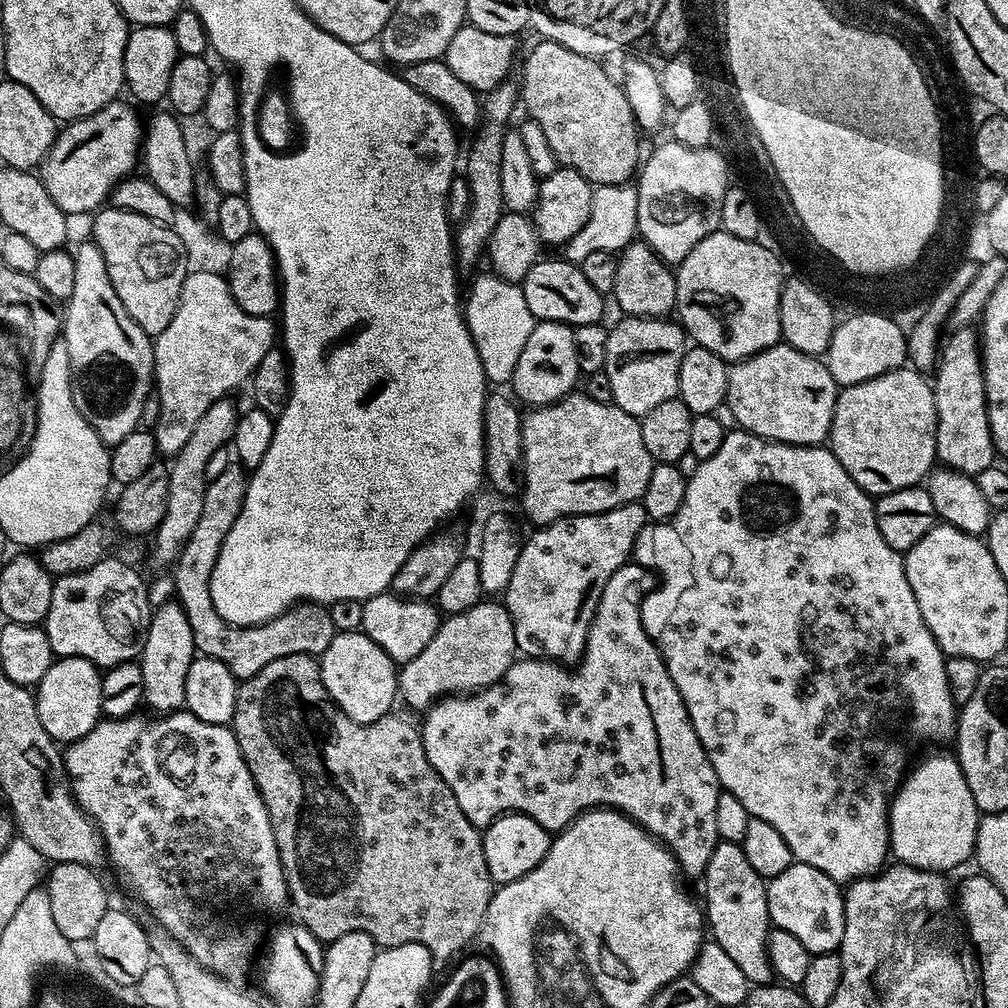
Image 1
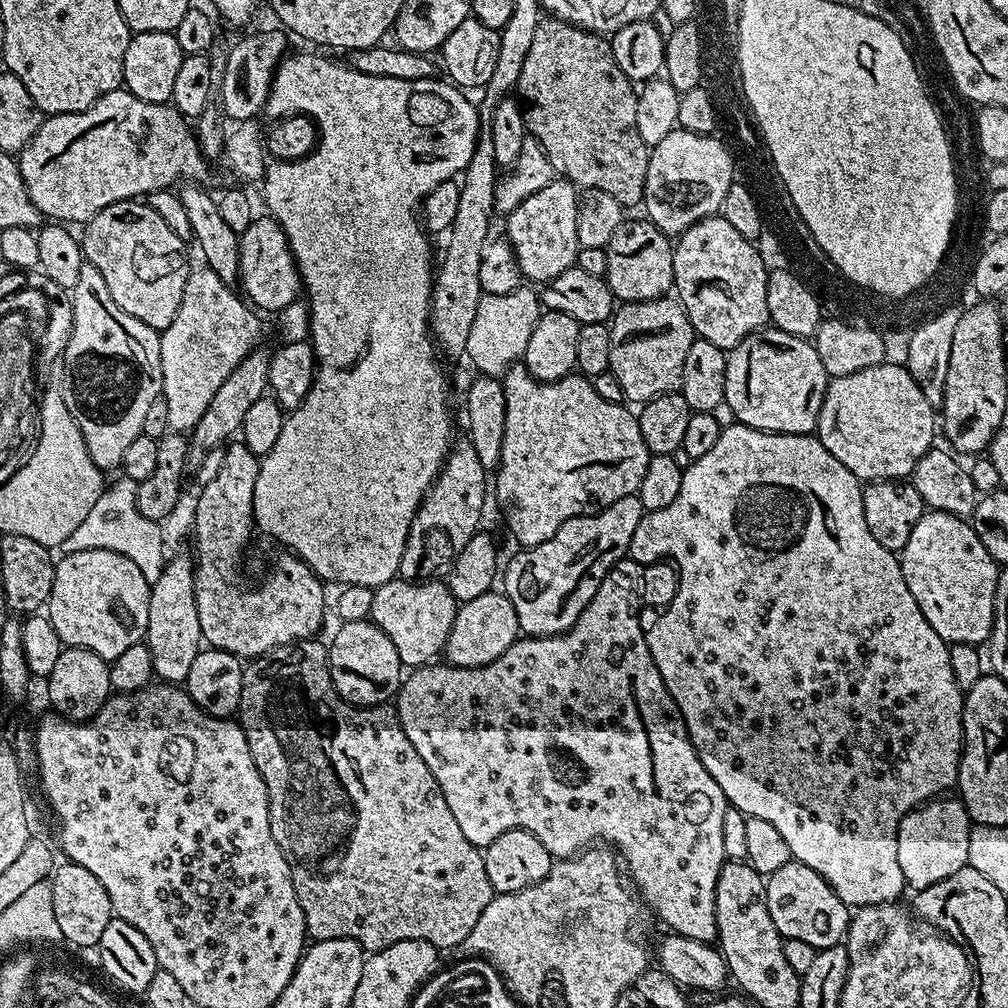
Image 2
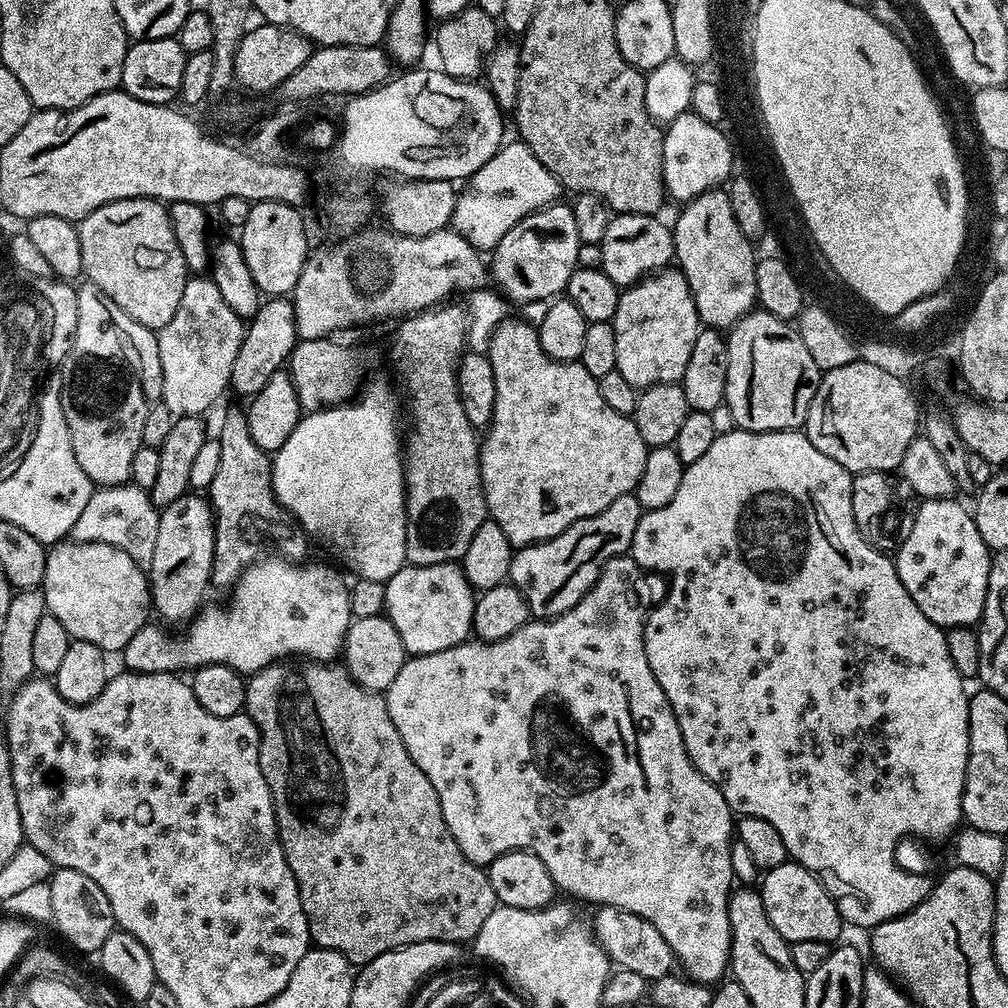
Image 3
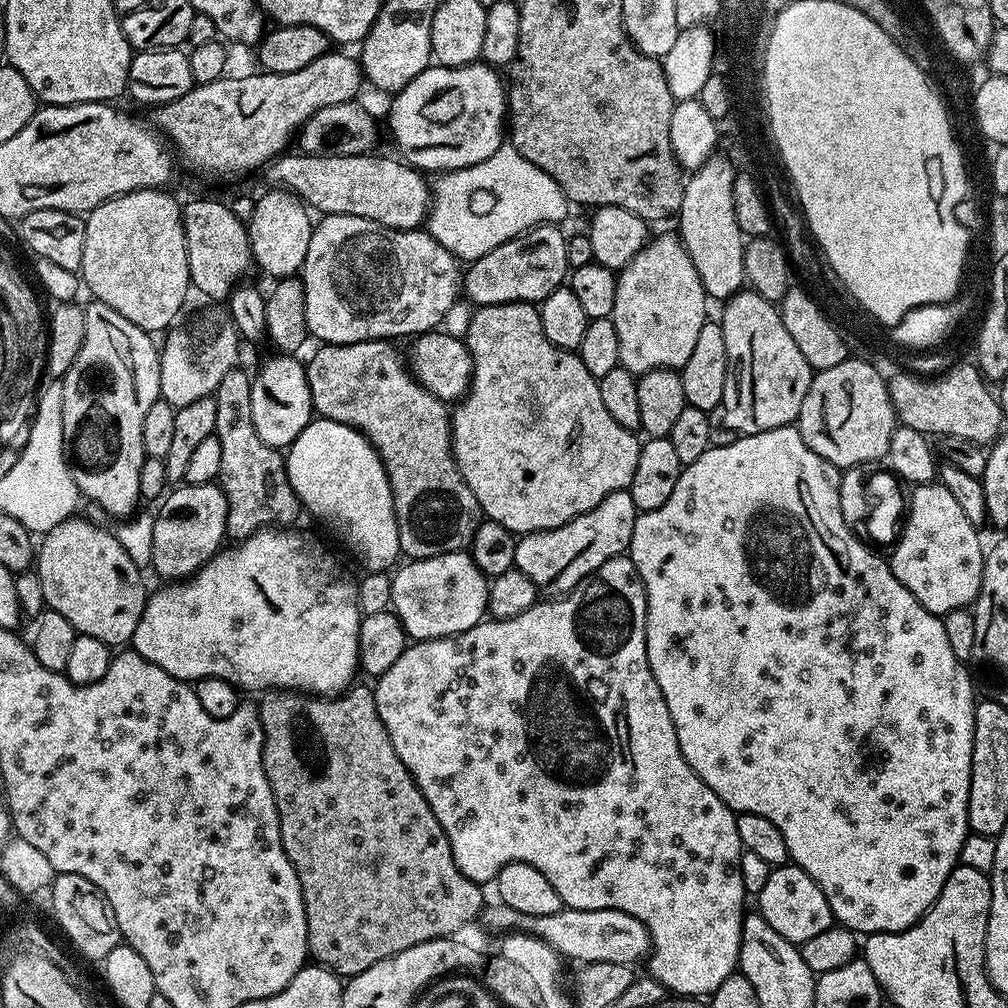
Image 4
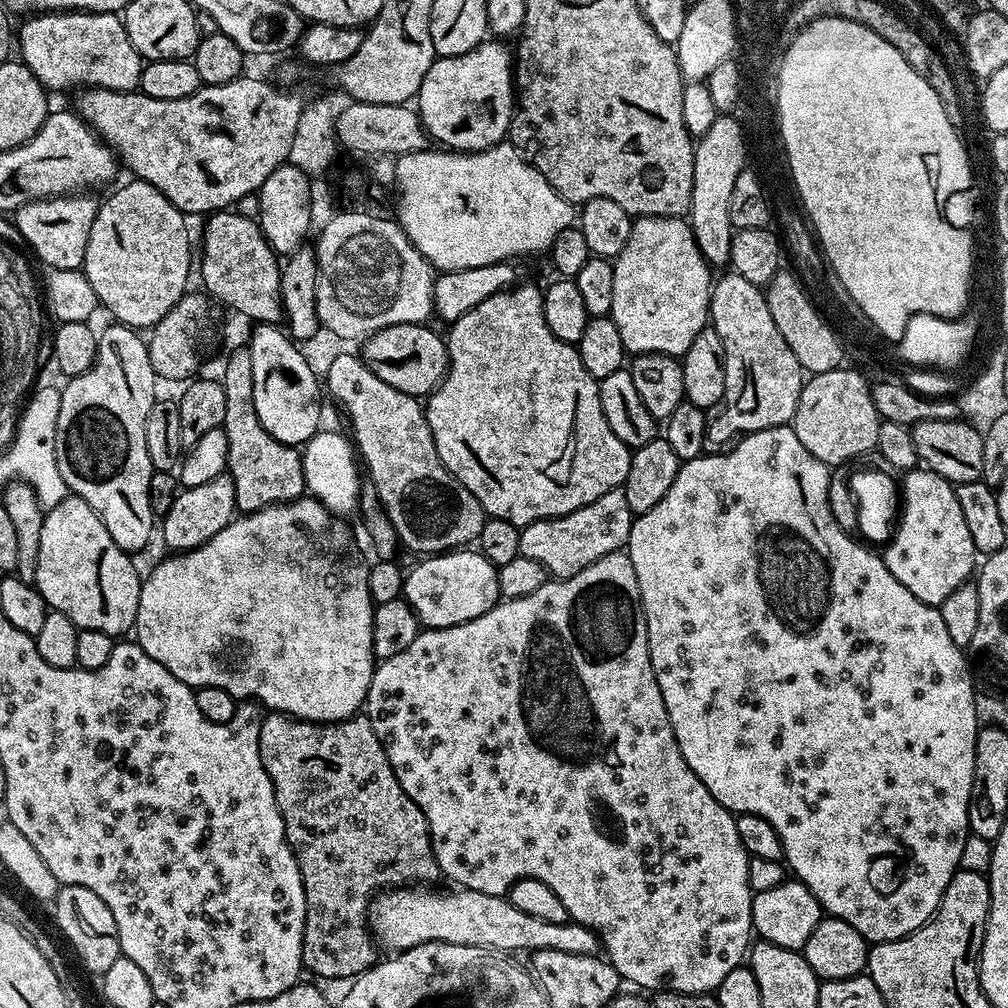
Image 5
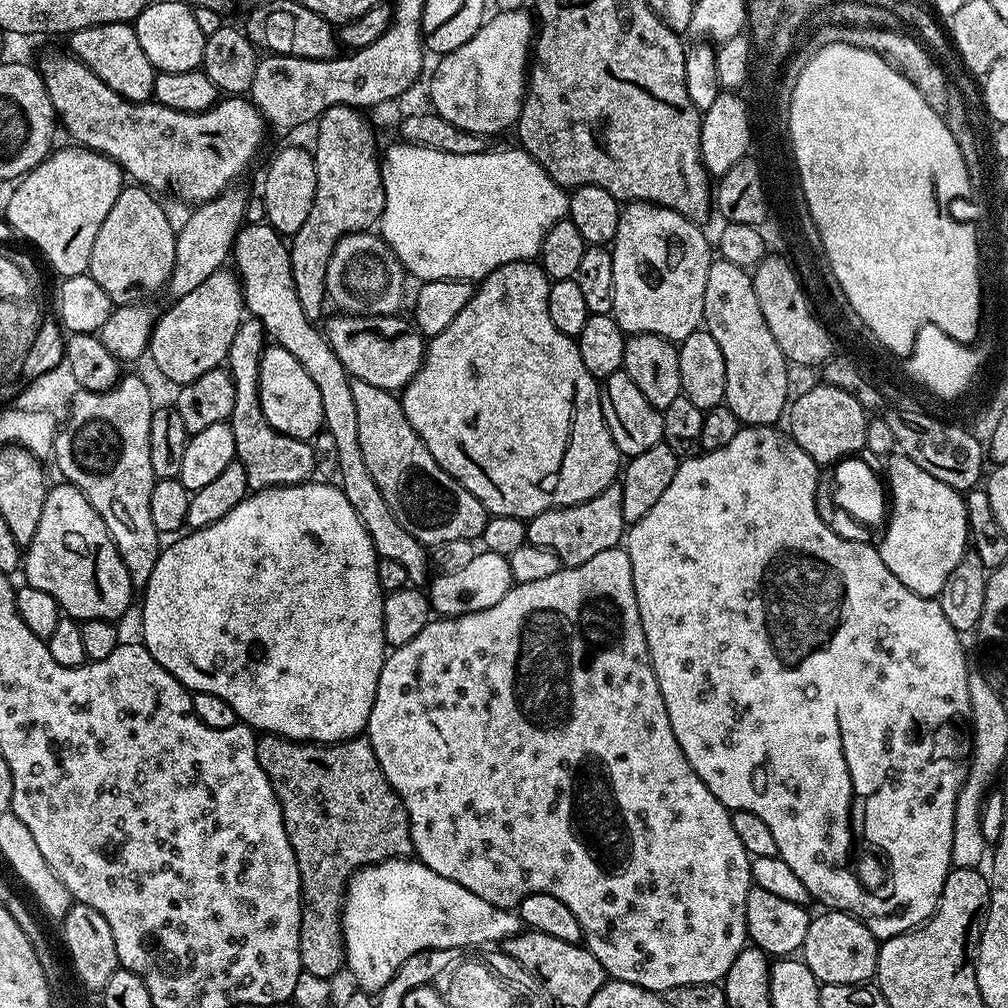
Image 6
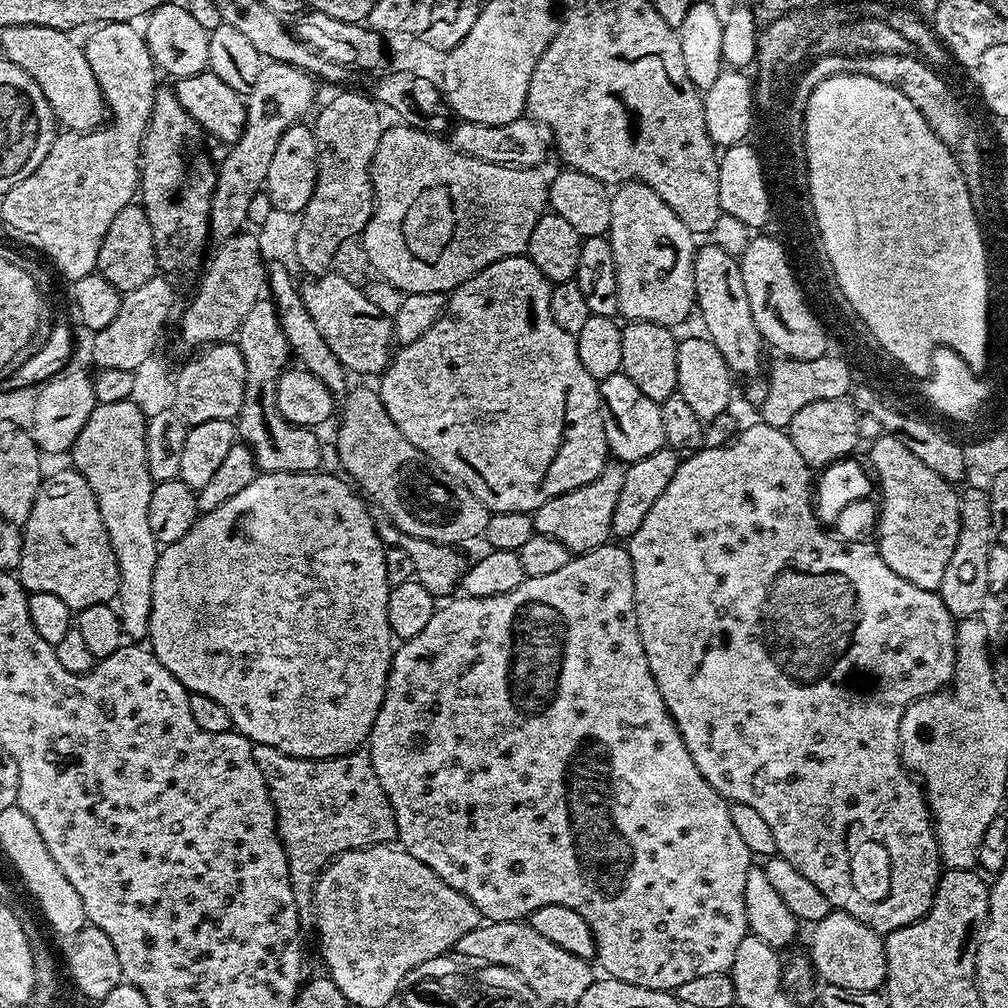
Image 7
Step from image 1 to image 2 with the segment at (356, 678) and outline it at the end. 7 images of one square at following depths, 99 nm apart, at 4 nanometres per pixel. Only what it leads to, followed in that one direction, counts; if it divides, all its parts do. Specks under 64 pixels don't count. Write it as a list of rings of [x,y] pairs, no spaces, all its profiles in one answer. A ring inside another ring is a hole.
[[[371,619],[341,623],[339,627],[336,637],[328,644],[328,669],[338,694],[357,706],[387,705],[402,683],[402,665],[394,642]]]

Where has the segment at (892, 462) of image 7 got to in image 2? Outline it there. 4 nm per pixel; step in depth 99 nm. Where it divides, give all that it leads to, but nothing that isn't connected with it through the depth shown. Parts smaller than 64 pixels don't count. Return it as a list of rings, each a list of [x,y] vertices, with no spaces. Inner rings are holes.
[[[925,511],[924,516],[918,518],[918,526],[914,526],[914,531],[910,533],[910,538],[906,542],[904,549],[899,552],[898,559],[902,570],[902,578],[906,578],[906,586],[910,586],[910,594],[914,594],[914,602],[918,602],[918,610],[922,610],[922,614],[926,614],[926,622],[930,622],[930,626],[934,626],[934,630],[938,630],[938,634],[944,640],[947,640],[949,645],[974,644],[980,646],[987,641],[989,634],[992,632],[992,623],[994,622],[996,587],[998,586],[1001,569],[998,567],[995,558],[986,550],[986,546],[982,546],[980,535],[973,530],[971,523],[967,519],[952,516],[949,512]]]

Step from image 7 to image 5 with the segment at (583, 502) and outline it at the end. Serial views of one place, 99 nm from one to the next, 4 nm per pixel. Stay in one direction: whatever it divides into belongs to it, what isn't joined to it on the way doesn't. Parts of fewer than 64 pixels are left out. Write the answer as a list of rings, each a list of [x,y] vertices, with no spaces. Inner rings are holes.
[[[618,487],[570,514],[523,525],[520,528],[520,555],[542,562],[549,577],[573,576],[578,570],[586,570],[586,566],[598,562],[598,558],[621,551],[630,538],[633,519],[624,489]]]

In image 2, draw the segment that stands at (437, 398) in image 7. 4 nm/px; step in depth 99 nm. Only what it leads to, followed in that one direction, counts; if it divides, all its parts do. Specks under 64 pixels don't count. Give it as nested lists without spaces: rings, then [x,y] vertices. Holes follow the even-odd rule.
[[[517,362],[504,373],[502,377],[504,385],[504,393],[506,394],[506,434],[502,438],[502,458],[500,459],[499,468],[494,472],[494,500],[500,503],[500,508],[504,511],[504,520],[508,523],[508,528],[512,531],[514,539],[520,543],[521,549],[533,548],[542,542],[546,542],[546,538],[550,538],[558,530],[558,526],[562,526],[562,522],[566,522],[575,516],[591,516],[594,512],[601,512],[603,508],[609,508],[614,502],[618,502],[618,498],[626,498],[627,496],[635,496],[639,493],[642,486],[642,478],[646,474],[646,466],[648,465],[648,457],[650,455],[646,442],[642,442],[642,430],[640,429],[639,419],[635,415],[632,416],[624,409],[623,403],[614,401],[606,401],[598,394],[593,381],[589,377],[579,374],[564,376],[560,380],[542,381],[536,380],[523,363]]]

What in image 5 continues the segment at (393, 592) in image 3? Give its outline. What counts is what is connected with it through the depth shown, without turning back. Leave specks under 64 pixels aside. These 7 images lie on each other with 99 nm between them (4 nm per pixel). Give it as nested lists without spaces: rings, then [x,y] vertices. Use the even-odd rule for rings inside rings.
[[[449,550],[429,555],[421,560],[424,560],[421,564],[407,569],[404,578],[403,599],[407,600],[424,628],[458,626],[462,622],[470,622],[474,618],[486,614],[486,610],[490,610],[495,604],[500,603],[502,597],[498,586],[497,565],[489,562],[479,550]]]

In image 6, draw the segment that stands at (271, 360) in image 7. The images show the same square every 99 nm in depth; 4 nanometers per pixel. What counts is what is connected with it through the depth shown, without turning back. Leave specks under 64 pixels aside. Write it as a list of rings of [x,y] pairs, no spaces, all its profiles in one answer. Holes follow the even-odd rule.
[[[244,318],[234,340],[230,343],[230,350],[226,359],[226,371],[232,376],[234,382],[234,410],[230,417],[230,423],[234,430],[234,446],[236,447],[236,459],[246,470],[246,482],[252,492],[261,492],[263,488],[281,488],[287,484],[303,484],[313,479],[312,471],[316,468],[316,452],[309,441],[296,440],[294,437],[280,433],[263,416],[259,398],[258,374],[260,373],[260,355],[266,347],[266,333],[264,327],[258,321]]]

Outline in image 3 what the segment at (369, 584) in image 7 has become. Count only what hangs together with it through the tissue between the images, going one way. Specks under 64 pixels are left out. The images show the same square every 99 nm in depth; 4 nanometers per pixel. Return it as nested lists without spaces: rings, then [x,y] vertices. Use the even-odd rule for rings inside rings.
[[[261,558],[236,579],[230,589],[232,601],[225,608],[208,608],[204,606],[192,617],[190,623],[183,629],[181,636],[171,636],[167,627],[159,623],[145,623],[126,642],[122,649],[123,667],[130,672],[171,672],[183,673],[183,668],[195,670],[202,666],[221,664],[230,666],[241,674],[251,674],[262,670],[277,660],[303,658],[332,662],[341,655],[344,639],[348,628],[353,622],[350,610],[350,584],[343,580],[328,564],[312,564],[313,562],[293,562],[283,558]]]

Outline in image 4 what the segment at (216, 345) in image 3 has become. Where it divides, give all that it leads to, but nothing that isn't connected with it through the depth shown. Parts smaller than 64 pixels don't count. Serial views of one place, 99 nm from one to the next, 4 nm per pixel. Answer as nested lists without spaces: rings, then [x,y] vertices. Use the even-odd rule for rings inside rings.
[[[208,306],[197,316],[188,321],[177,323],[167,329],[163,337],[164,348],[159,349],[160,354],[160,395],[175,408],[190,406],[190,402],[198,402],[200,398],[215,393],[218,382],[226,375],[226,370],[237,367],[236,340],[238,333],[236,323],[227,307]]]

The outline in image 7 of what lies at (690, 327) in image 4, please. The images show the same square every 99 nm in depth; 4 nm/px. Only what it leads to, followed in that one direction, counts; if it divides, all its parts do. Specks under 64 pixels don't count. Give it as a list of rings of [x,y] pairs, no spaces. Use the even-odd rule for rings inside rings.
[[[641,180],[627,181],[612,192],[610,226],[606,233],[614,250],[619,315],[625,321],[641,320],[677,326],[696,308],[694,258],[697,237]]]

